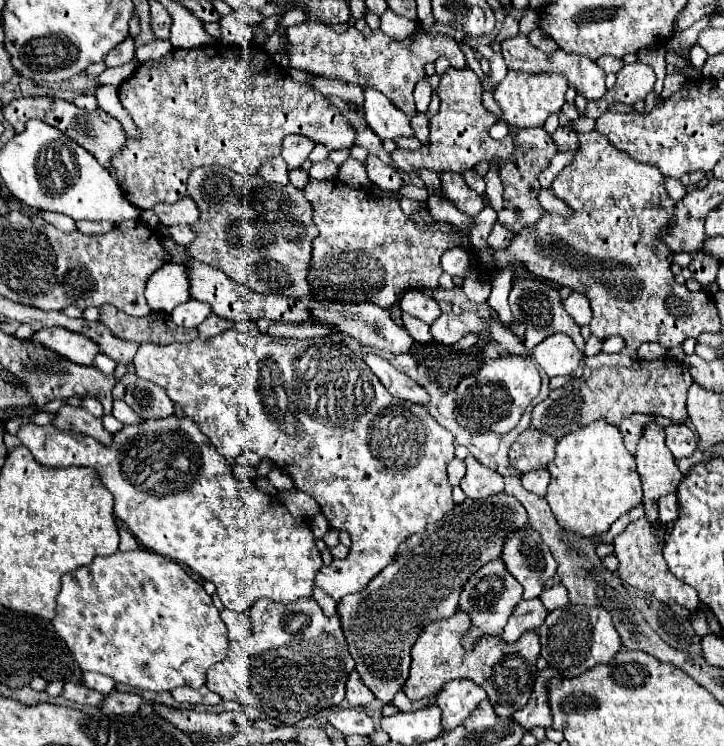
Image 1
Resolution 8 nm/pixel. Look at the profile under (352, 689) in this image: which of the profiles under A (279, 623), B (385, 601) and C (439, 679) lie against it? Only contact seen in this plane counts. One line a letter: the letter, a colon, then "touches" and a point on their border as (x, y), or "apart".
A: touches (345, 682)
B: touches (365, 683)
C: apart

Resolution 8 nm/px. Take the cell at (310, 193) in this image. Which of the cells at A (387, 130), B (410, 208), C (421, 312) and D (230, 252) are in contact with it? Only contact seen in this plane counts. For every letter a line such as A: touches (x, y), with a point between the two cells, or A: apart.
A: apart
B: touches (402, 211)
C: touches (413, 288)
D: touches (311, 241)

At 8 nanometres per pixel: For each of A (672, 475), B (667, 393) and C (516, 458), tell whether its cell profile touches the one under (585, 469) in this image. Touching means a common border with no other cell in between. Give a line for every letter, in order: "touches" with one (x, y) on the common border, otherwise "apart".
A: touches (638, 477)
B: touches (587, 425)
C: touches (554, 453)

